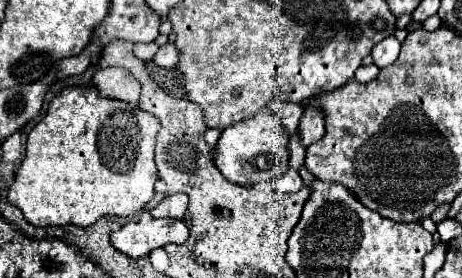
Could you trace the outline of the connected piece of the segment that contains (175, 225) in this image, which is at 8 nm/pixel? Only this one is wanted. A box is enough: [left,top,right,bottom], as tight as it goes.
[111,218,189,258]

